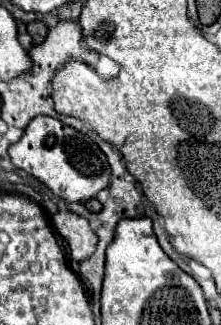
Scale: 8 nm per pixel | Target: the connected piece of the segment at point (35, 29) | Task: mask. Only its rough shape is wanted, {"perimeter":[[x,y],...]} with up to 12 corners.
{"perimeter":[[38,21],[28,23],[32,43],[44,41],[48,29]]}

